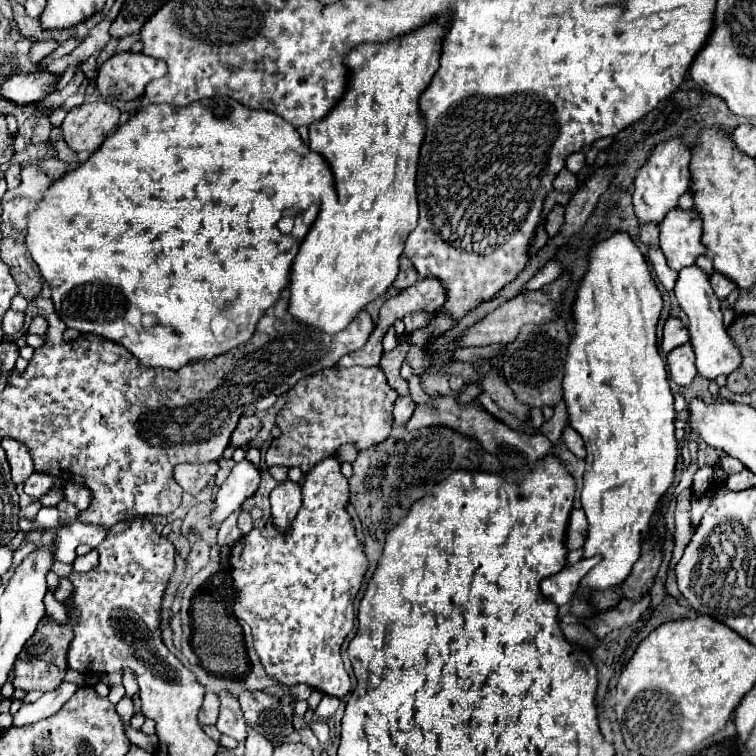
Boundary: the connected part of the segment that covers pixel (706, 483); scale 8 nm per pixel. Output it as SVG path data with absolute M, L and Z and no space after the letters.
M703 466L695 472L695 482L693 482L693 492L695 496L703 496L705 492L709 492L709 488L713 486L713 466Z

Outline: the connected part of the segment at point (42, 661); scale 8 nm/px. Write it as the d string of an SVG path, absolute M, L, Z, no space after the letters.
M43 618L39 622L33 638L27 640L21 654L17 656L17 662L15 662L15 668L13 668L13 686L21 688L25 692L55 690L63 682L65 672L67 672L67 652L69 652L69 646L71 646L71 638L73 638L73 632L67 626L57 624L49 618Z

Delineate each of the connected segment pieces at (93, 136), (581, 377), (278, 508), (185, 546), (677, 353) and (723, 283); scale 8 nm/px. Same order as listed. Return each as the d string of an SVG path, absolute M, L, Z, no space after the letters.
M107 102L81 104L63 120L63 136L73 152L95 152L101 142L117 128L119 108Z
M613 234L591 250L589 270L581 282L573 306L575 336L569 344L563 378L563 394L571 414L571 426L581 434L587 448L581 504L587 514L589 528L583 544L583 558L603 558L581 580L579 596L569 602L569 612L579 620L589 620L599 614L595 604L589 600L595 592L617 588L625 582L625 578L629 578L635 562L641 558L641 546L651 530L651 518L657 512L663 494L673 484L679 450L673 428L673 394L667 384L665 362L657 352L655 338L661 306L661 294L651 278L647 262L629 234Z
M285 480L271 492L271 524L279 528L281 534L291 530L291 522L301 506L301 486Z
M171 532L166 536L166 538L175 544L177 552L179 552L179 556L181 556L183 560L187 560L187 558L189 558L191 546L189 546L189 542L187 542L187 540L185 540L181 534L175 534L175 532Z
M683 344L671 354L667 354L667 364L669 364L669 374L671 380L679 386L689 386L697 374L695 370L695 352L691 350L691 344Z
M717 272L711 274L711 286L713 286L715 296L717 296L719 300L725 300L725 298L735 290L735 284L733 284L729 278L725 278L723 274L717 274Z

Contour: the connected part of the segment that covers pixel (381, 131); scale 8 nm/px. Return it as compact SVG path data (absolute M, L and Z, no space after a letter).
M441 18L419 30L389 40L387 44L361 44L347 54L351 70L349 90L339 100L339 106L327 118L309 126L309 148L325 158L333 172L333 194L321 198L317 220L307 232L299 254L291 266L289 278L289 314L305 326L319 326L327 334L345 330L349 322L369 302L381 298L393 284L399 272L399 256L403 254L407 234L415 230L417 208L417 158L425 134L425 122L419 114L419 96L429 86L439 68L441 38L445 22Z

